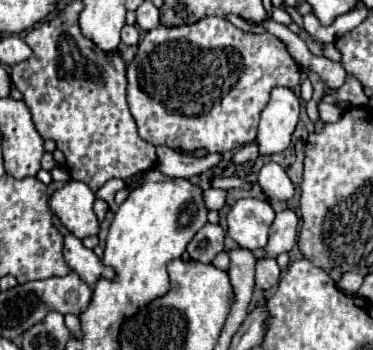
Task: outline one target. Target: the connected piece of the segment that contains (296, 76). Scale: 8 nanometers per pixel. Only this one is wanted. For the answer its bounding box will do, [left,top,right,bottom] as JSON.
[127,16,301,154]

